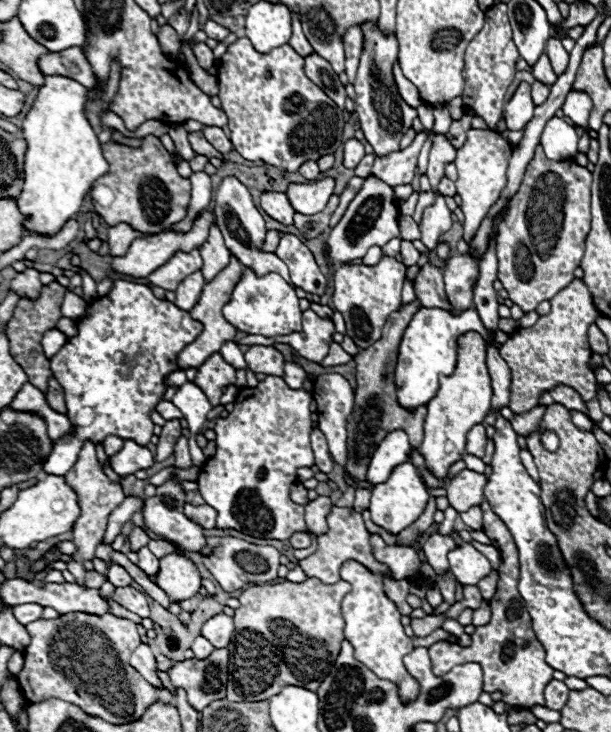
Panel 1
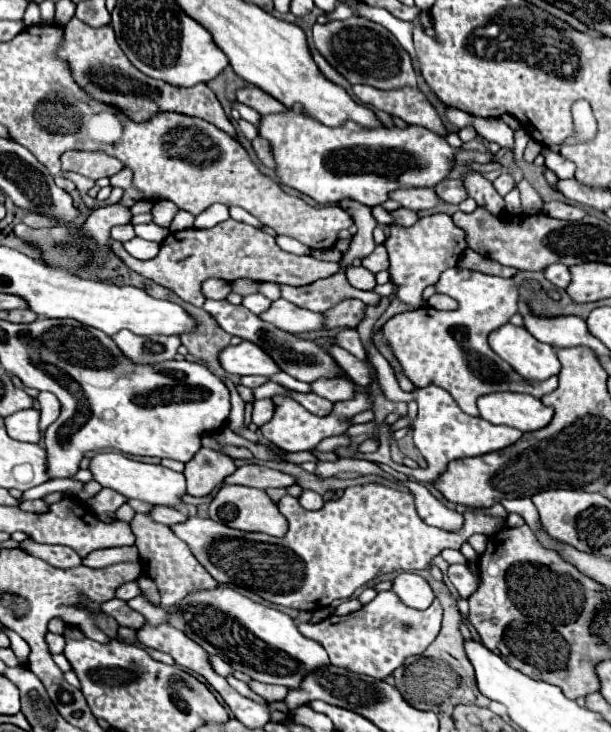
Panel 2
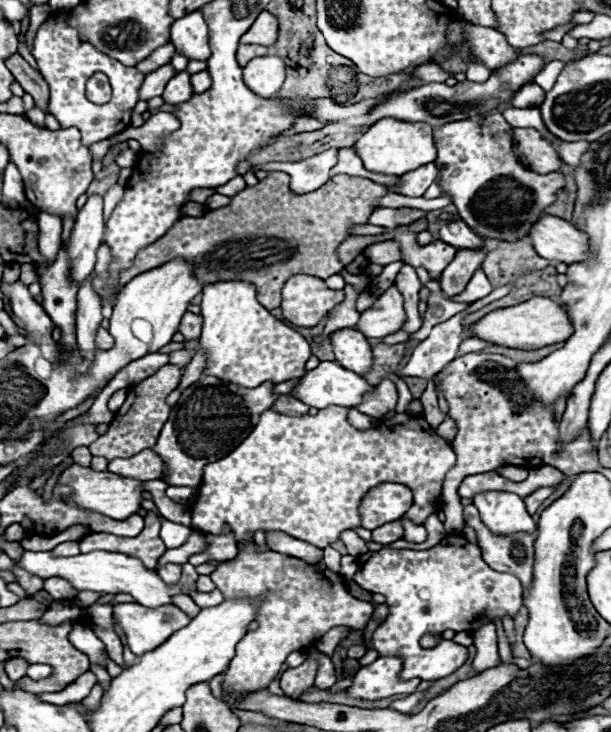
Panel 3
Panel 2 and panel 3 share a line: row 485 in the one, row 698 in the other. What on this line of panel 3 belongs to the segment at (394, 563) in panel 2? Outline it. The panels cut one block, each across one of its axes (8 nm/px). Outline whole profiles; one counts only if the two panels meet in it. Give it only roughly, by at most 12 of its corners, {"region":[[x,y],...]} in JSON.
{"region":[[380,656],[362,666],[348,690],[380,700],[412,694],[420,678],[400,680],[402,660]]}

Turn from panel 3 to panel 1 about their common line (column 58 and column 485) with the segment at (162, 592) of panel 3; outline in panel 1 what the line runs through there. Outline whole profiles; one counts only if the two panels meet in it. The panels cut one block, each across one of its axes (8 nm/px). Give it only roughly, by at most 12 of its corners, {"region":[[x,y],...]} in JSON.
{"region":[[472,544],[448,552],[450,572],[478,584],[492,572]]}

